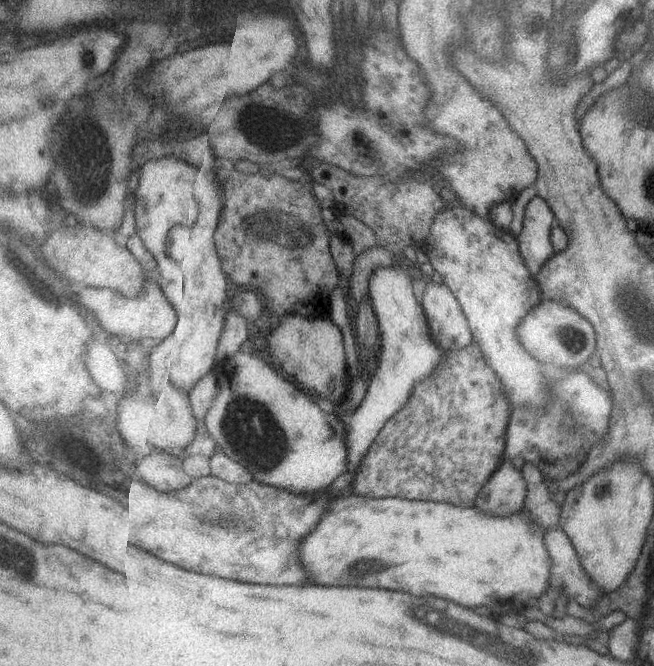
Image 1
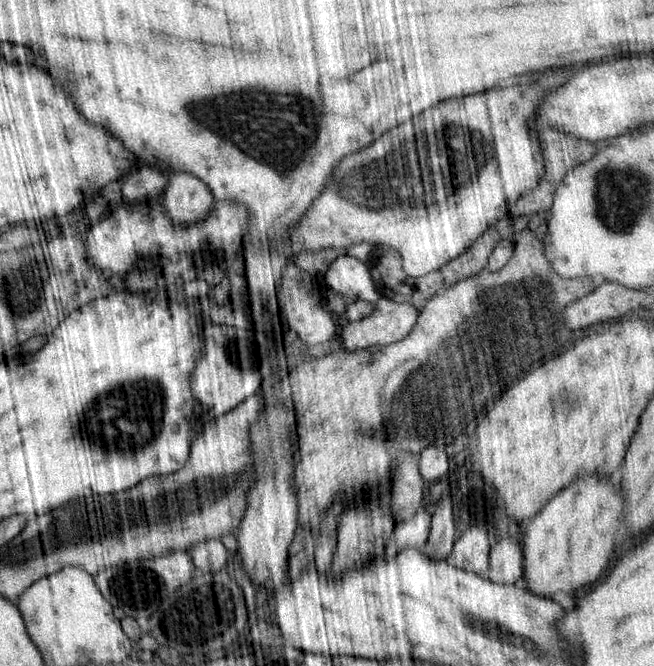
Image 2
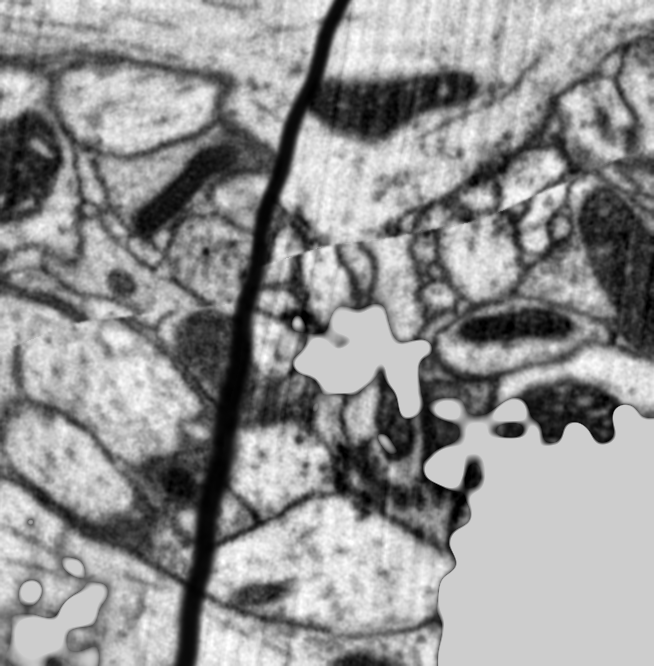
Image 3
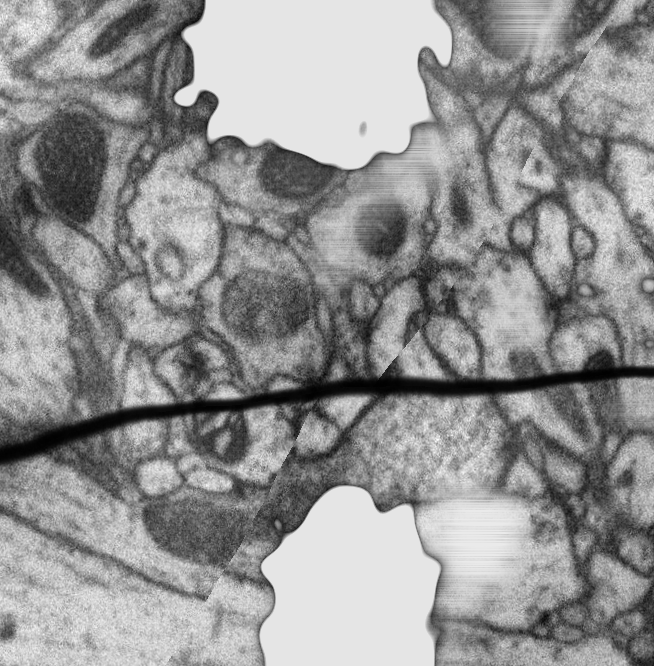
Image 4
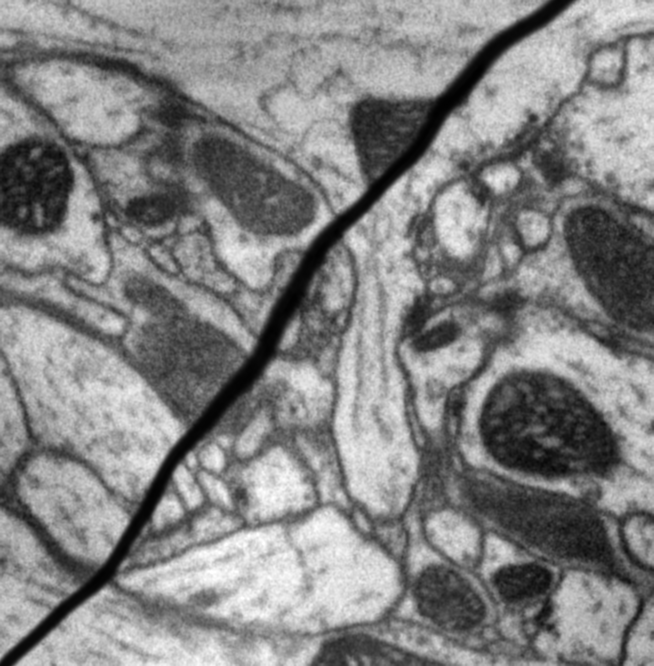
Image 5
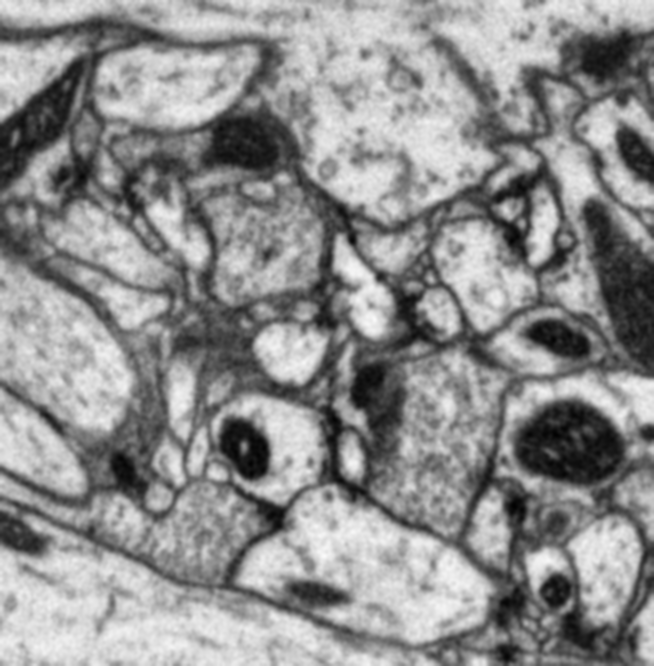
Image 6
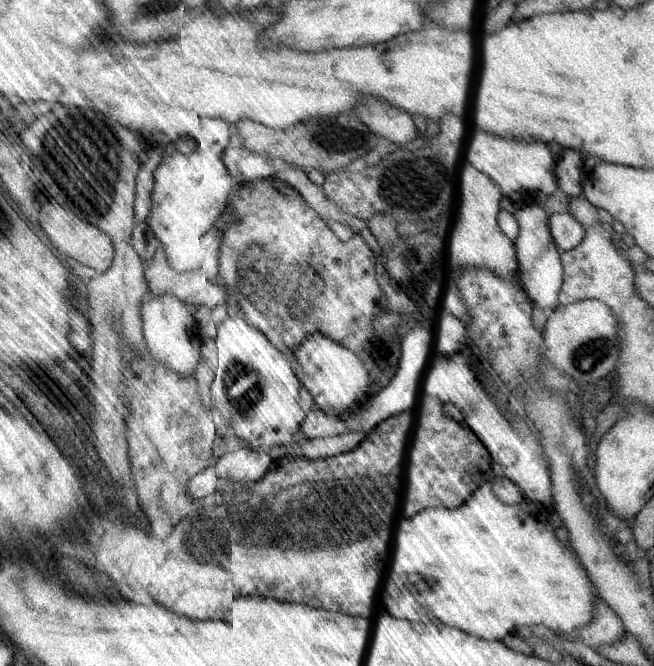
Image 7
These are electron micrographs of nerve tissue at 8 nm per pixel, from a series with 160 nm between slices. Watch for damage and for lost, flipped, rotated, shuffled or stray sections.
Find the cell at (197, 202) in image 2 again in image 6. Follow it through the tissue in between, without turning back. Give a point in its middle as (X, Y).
(479, 259)

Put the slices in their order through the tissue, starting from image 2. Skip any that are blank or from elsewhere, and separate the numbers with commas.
2, 5, 3, 6, 1, 4, 7

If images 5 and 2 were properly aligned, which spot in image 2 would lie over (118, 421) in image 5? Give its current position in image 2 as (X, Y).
(552, 412)

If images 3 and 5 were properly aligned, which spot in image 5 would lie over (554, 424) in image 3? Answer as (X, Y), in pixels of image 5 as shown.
(538, 425)

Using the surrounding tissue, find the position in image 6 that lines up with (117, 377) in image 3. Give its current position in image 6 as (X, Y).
(96, 383)

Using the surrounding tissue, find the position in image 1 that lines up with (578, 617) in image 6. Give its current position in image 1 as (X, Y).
(574, 603)

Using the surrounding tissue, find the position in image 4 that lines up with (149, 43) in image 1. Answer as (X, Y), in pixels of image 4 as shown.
(145, 51)

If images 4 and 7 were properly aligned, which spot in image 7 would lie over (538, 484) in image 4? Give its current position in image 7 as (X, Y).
(509, 494)

